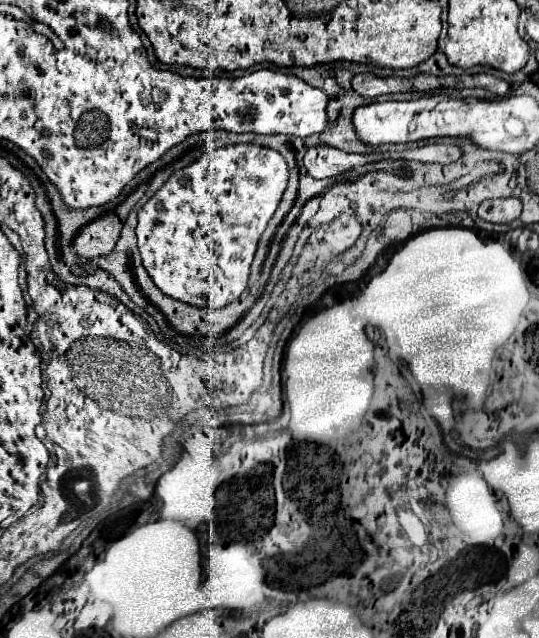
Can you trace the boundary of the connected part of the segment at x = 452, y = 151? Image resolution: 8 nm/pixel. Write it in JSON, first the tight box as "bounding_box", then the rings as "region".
{"bounding_box":[405,143,463,163],"region":[[[431,143],[423,145],[411,151],[405,151],[405,159],[415,159],[423,163],[453,163],[463,157],[463,149],[459,145],[443,145],[443,143]]]}

